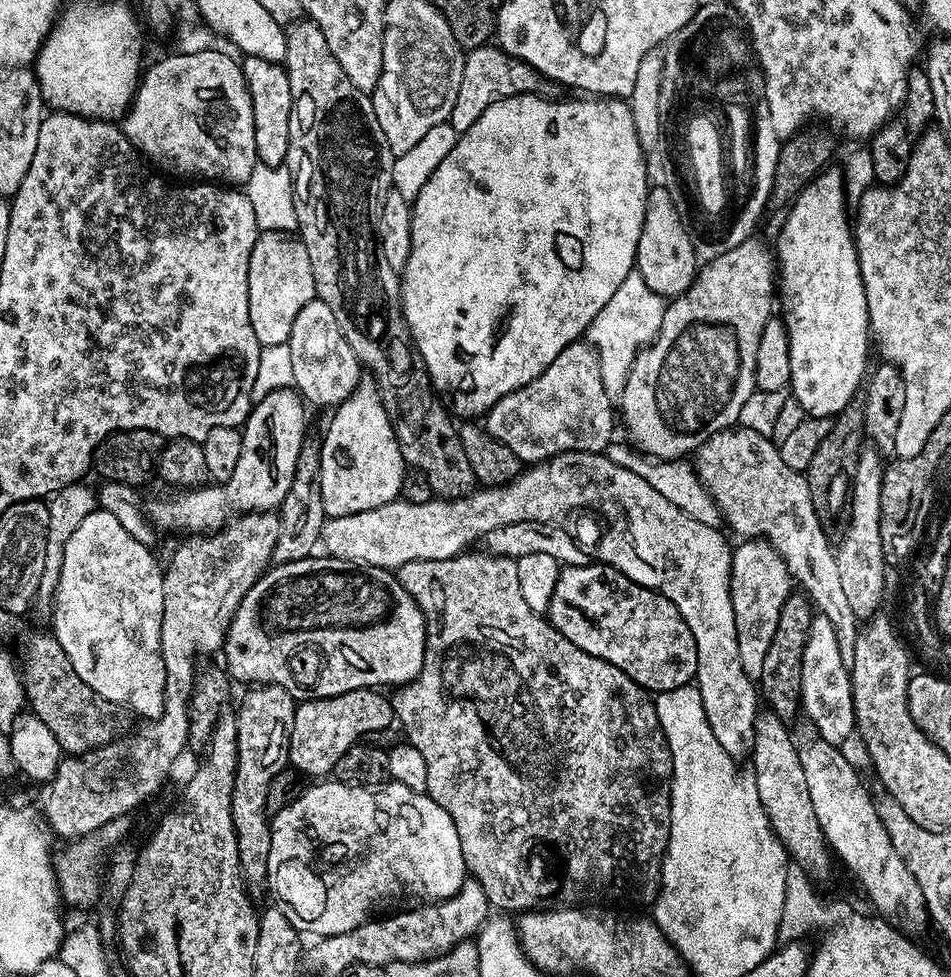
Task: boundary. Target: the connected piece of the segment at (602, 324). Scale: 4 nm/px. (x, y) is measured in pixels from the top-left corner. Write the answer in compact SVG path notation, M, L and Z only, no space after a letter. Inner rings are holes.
M634 270L626 274L622 286L614 290L614 298L610 298L610 302L606 302L602 310L598 310L594 322L588 327L586 340L598 354L602 370L602 386L606 386L606 394L613 402L623 397L626 378L630 374L632 363L636 361L636 355L641 348L651 344L652 339L658 334L665 307L665 297L650 290L642 274Z

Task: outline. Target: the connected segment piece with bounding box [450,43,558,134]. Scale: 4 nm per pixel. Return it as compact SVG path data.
M491 43L483 44L480 48L473 48L465 55L462 70L462 86L458 86L458 99L454 102L452 111L452 129L459 134L470 130L478 118L482 118L482 110L486 110L494 102L507 96L527 96L535 94L545 98L557 95L558 88L553 81L546 79L534 71L526 62L517 56L506 54L498 46Z

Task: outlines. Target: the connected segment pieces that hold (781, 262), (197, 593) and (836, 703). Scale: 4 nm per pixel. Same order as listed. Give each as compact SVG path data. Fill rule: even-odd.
M833 170L815 176L797 194L787 209L788 217L780 228L780 237L774 243L774 259L778 265L778 296L784 299L788 349L790 350L791 399L798 401L808 416L837 417L861 391L866 380L870 329L868 303L862 282L862 270L856 253L856 237L850 214L844 209L846 180Z
M275 511L245 512L228 523L218 532L196 534L185 544L176 548L176 553L169 558L164 568L164 605L162 606L162 628L160 634L160 653L166 674L164 687L164 709L156 720L141 723L137 736L128 736L117 744L97 746L83 754L68 754L63 757L55 776L43 785L40 792L40 804L44 807L44 816L48 820L56 819L56 832L66 839L75 836L88 836L91 832L99 833L101 829L120 816L131 813L131 808L139 806L143 800L151 798L160 783L168 776L172 763L183 754L188 742L188 702L192 699L192 688L196 685L198 667L196 668L196 651L212 652L221 647L224 634L232 613L242 602L246 590L254 586L260 573L269 567L274 542L278 542L280 517Z
M813 615L806 638L806 646L802 650L802 682L800 683L800 707L806 717L807 723L816 728L816 736L821 740L837 746L844 746L856 732L856 715L854 714L854 702L852 701L852 679L850 670L842 664L841 651L838 650L837 635L834 627L830 626L829 618L822 615Z

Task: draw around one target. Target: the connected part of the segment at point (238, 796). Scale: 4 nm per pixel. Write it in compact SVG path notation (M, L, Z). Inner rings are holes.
M261 684L247 689L235 709L238 726L238 766L234 774L234 794L230 798L230 814L238 844L240 873L249 889L263 889L268 878L268 855L272 826L266 810L270 782L288 764L290 730L294 726L297 701L282 686Z

